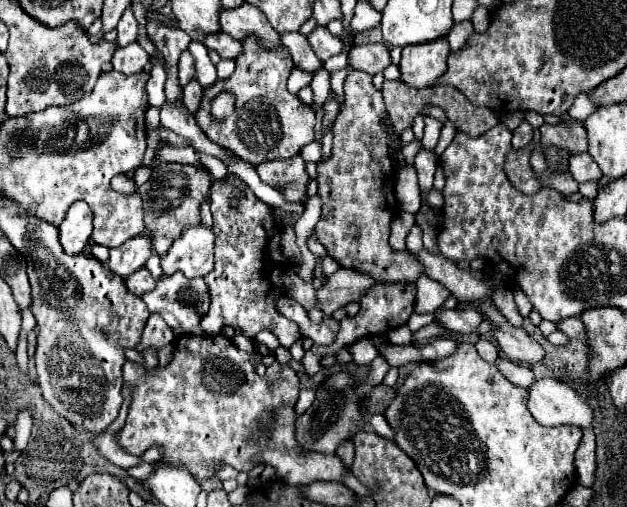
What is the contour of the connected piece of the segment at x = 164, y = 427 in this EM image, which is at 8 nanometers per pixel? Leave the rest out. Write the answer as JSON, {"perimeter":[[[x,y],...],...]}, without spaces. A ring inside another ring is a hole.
{"perimeter":[[[187,335],[175,343],[173,359],[163,369],[145,369],[127,361],[123,365],[123,383],[133,383],[133,399],[127,413],[125,427],[117,433],[117,443],[129,455],[143,455],[151,447],[161,447],[159,461],[169,467],[185,469],[197,481],[215,477],[215,461],[221,461],[237,471],[249,473],[257,463],[271,465],[279,479],[289,485],[309,485],[315,481],[341,481],[345,465],[337,455],[303,451],[295,443],[295,401],[299,393],[299,377],[289,365],[273,363],[267,373],[257,375],[247,353],[239,351],[225,335]]]}

